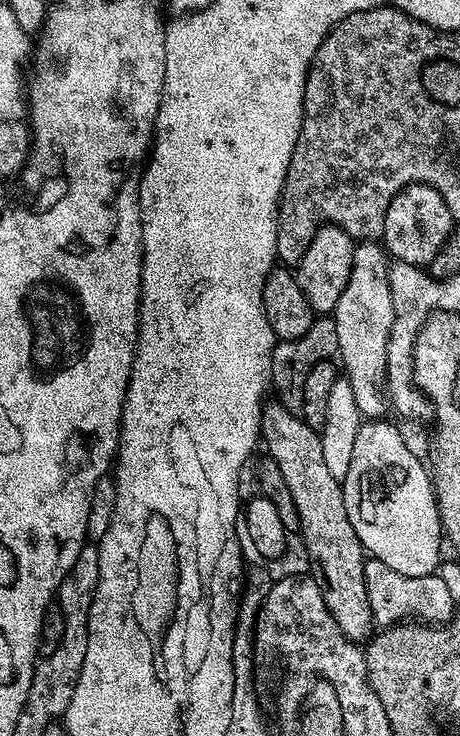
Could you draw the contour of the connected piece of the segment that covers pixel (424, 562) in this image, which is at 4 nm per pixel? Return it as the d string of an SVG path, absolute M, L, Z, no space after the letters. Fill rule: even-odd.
M364 422L358 430L357 442L354 444L354 454L350 461L349 472L342 481L344 501L346 502L346 514L350 514L350 522L354 525L354 534L358 534L360 544L363 546L365 553L373 560L386 562L386 566L398 570L398 574L406 574L407 576L431 576L439 569L436 567L440 564L440 540L442 544L440 505L436 499L436 489L434 487L433 477L430 475L425 461L423 459L421 460L422 461L404 445L404 436L398 429L383 428L380 422Z

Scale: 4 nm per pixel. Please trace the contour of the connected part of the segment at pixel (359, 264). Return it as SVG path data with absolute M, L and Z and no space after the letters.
M360 242L360 243L357 243L355 245L355 247L353 247L353 249L352 249L352 269L350 270L350 282L346 282L346 290L342 290L342 298L338 298L338 306L336 307L336 310L335 310L335 313L334 313L334 319L336 321L336 325L338 326L338 346L340 347L340 350L339 350L339 353L338 353L338 360L339 360L339 363L342 365L342 368L343 368L342 363L344 363L344 368L345 368L346 371L348 371L348 372L344 371L346 373L346 379L353 386L354 396L357 399L358 406L360 407L361 414L364 418L380 418L380 415L382 415L383 412L384 412L384 402L385 402L385 406L386 406L386 377L388 375L388 363L386 362L386 350L388 349L388 343L390 342L390 330L394 326L394 298L392 297L392 291L390 290L390 286L388 285L388 270L389 270L389 267L390 267L390 257L389 257L387 251L385 251L385 249L383 247L381 247L381 245L379 243L376 243L376 242Z

